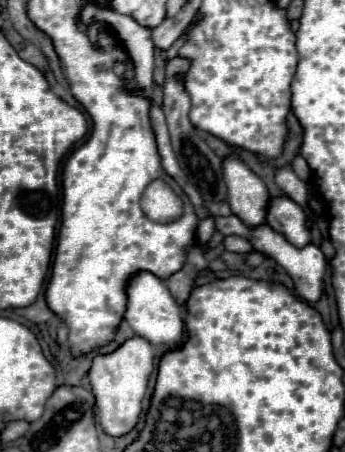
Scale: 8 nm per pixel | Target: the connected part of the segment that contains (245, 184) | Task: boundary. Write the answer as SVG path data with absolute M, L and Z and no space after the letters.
M228 157L222 169L232 213L240 217L248 229L264 225L270 205L270 193L266 185L238 157Z

